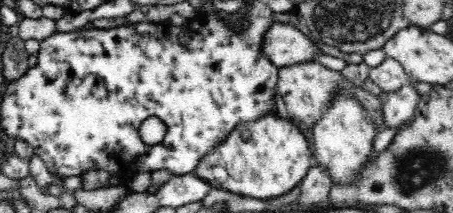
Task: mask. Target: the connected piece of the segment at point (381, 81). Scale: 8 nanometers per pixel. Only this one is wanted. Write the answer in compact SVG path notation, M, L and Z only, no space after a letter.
M385 57L378 66L370 65L369 76L375 86L379 86L382 92L397 92L401 87L411 83L409 75L401 66L401 63L394 58Z

